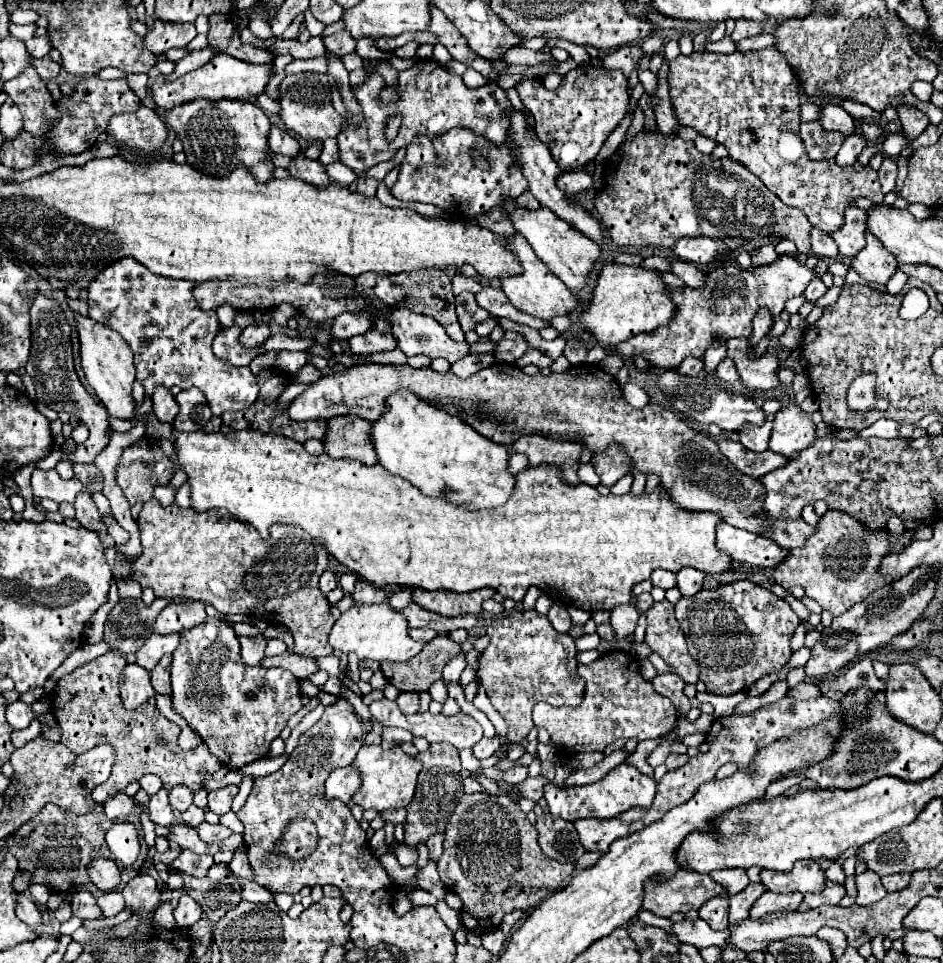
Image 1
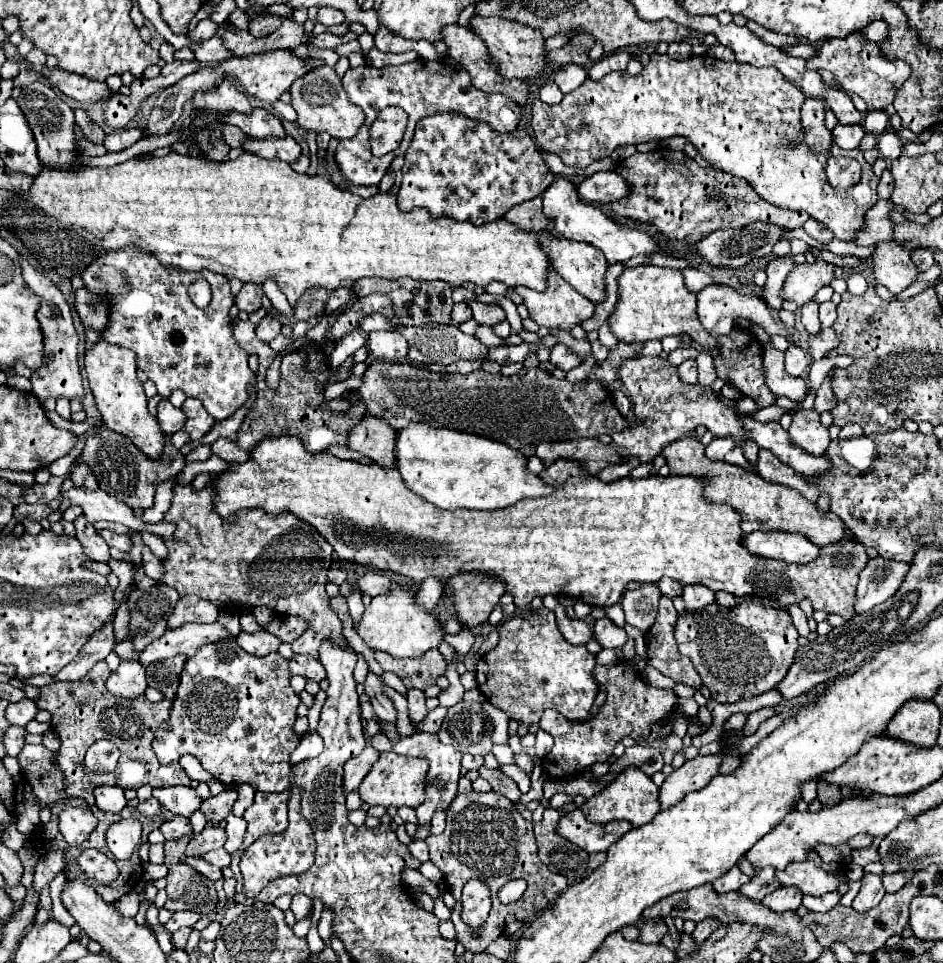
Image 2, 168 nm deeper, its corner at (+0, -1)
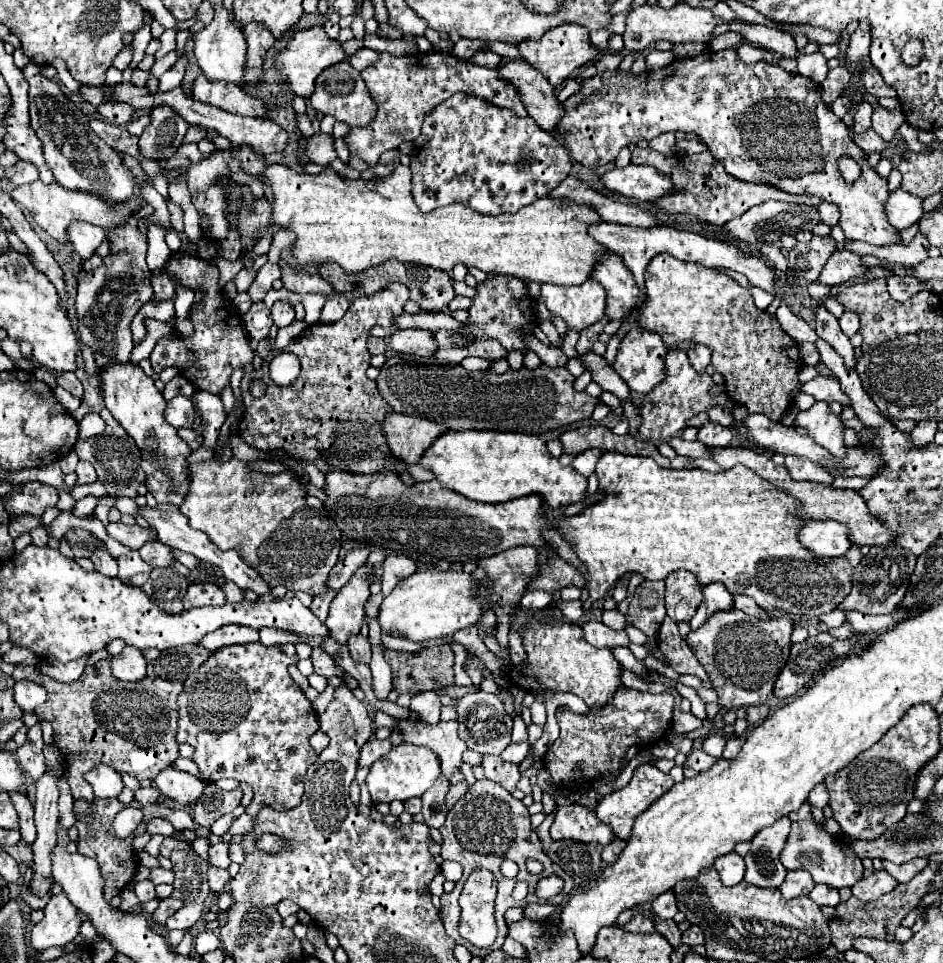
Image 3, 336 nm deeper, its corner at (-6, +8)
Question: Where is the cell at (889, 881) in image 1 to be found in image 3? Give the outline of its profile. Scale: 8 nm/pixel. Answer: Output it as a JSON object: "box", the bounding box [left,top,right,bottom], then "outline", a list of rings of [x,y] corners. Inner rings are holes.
{"box":[882,858,926,882],"outline":[[[914,858],[910,862],[906,862],[906,864],[900,864],[900,866],[896,866],[896,864],[888,862],[888,860],[882,860],[882,864],[884,864],[884,870],[892,878],[896,878],[898,882],[908,882],[926,866],[926,858]]]}

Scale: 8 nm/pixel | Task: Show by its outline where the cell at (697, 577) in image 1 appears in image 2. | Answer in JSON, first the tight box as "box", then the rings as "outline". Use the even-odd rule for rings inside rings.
{"box":[682,585,716,613],"outline":[[[686,585],[684,593],[682,593],[682,599],[684,599],[686,609],[690,613],[696,613],[696,611],[700,611],[706,605],[710,605],[710,603],[716,601],[714,593],[708,587],[704,587],[704,585]]]}

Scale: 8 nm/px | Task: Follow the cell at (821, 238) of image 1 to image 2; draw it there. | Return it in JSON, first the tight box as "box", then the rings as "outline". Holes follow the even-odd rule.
{"box":[802,219,832,243],"outline":[[[808,219],[802,229],[804,229],[812,239],[816,239],[816,241],[822,241],[822,243],[832,241],[832,231],[830,231],[830,229],[824,229],[824,225],[816,223],[814,219]]]}

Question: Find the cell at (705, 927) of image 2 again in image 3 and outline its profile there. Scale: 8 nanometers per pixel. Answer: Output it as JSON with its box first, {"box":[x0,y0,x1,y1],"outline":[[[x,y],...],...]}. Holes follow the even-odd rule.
{"box":[682,926,704,946],"outline":[[[690,926],[690,928],[682,934],[682,942],[688,944],[688,946],[704,944],[704,932],[700,930],[700,926]]]}

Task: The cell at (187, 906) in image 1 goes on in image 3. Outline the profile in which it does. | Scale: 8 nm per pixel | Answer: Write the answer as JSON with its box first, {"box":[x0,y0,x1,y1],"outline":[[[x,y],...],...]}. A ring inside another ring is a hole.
{"box":[166,904,204,930],"outline":[[[186,904],[174,916],[170,916],[166,920],[166,926],[170,930],[174,930],[174,928],[188,930],[188,928],[194,926],[194,922],[198,922],[202,918],[202,912],[204,912],[204,906],[202,904]]]}

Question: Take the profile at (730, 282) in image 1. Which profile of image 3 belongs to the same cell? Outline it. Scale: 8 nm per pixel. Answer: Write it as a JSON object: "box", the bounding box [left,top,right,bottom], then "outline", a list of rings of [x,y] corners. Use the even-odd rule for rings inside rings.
{"box":[818,250,866,286],"outline":[[[836,250],[824,264],[824,268],[818,276],[818,282],[826,284],[826,286],[834,286],[834,284],[842,284],[854,276],[862,276],[864,272],[866,272],[866,268],[862,266],[860,256],[856,256],[848,250]]]}

